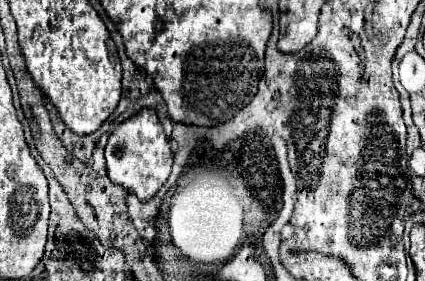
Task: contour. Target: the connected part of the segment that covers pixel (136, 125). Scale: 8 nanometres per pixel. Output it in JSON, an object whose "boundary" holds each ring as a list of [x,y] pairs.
{"boundary":[[[140,110],[110,134],[106,146],[106,170],[112,182],[128,192],[134,192],[140,200],[152,198],[162,188],[172,170],[172,150],[154,110]]]}

